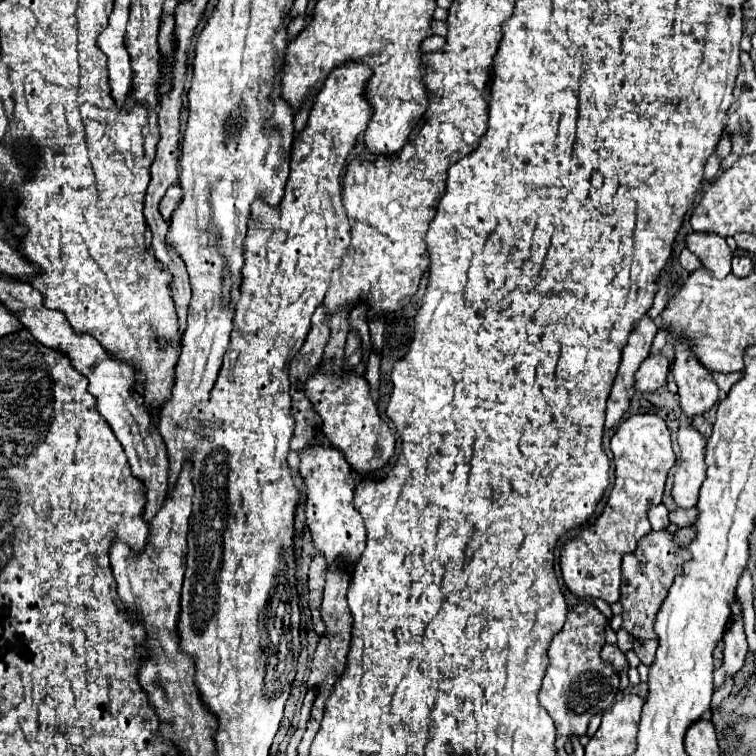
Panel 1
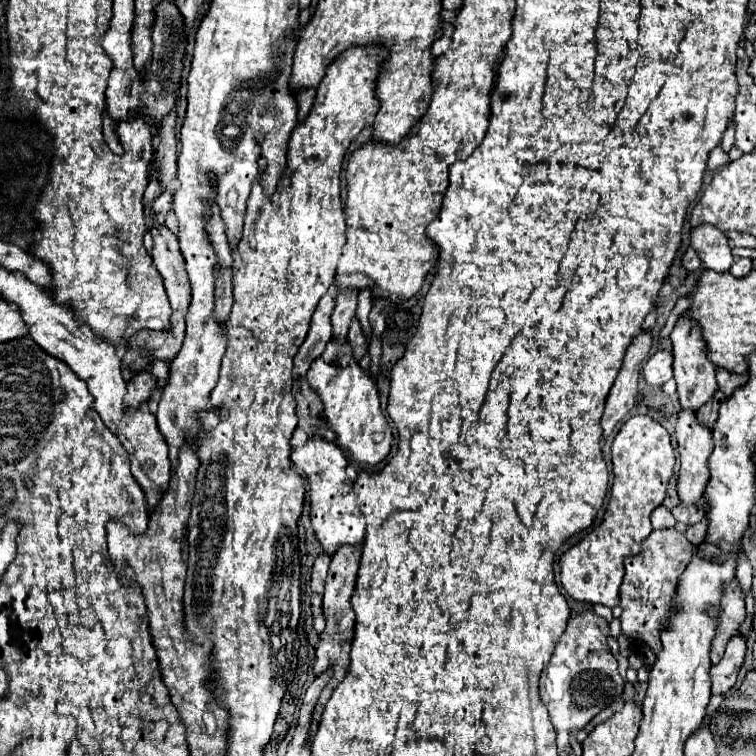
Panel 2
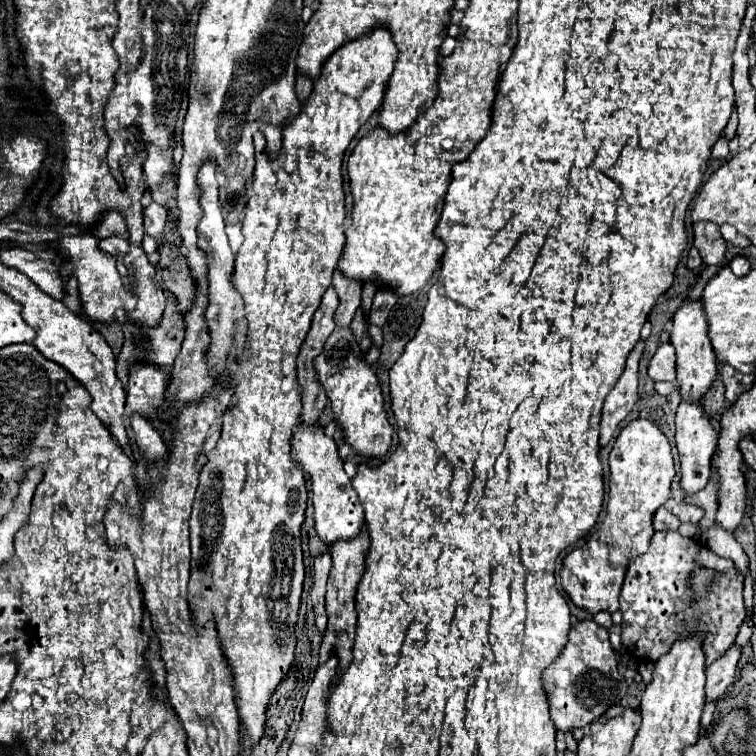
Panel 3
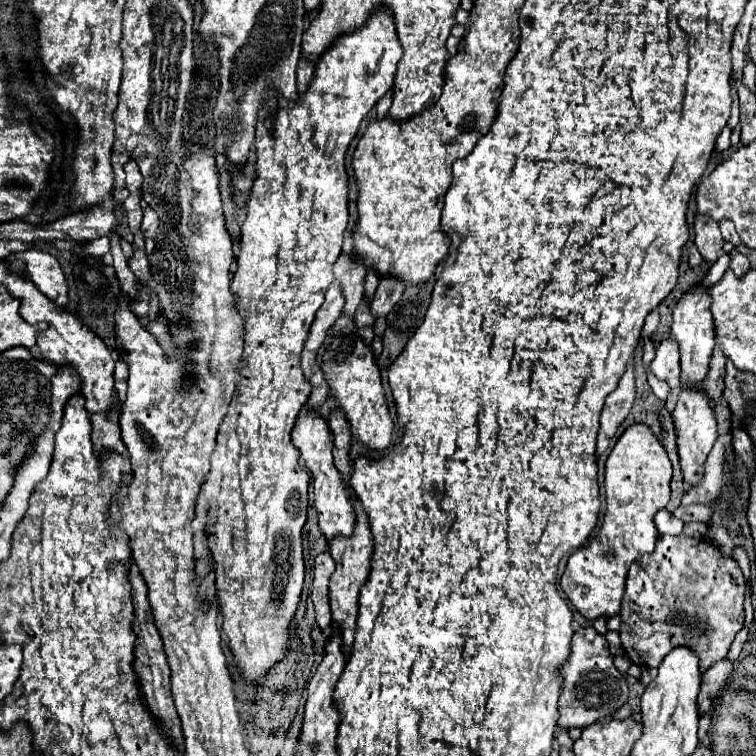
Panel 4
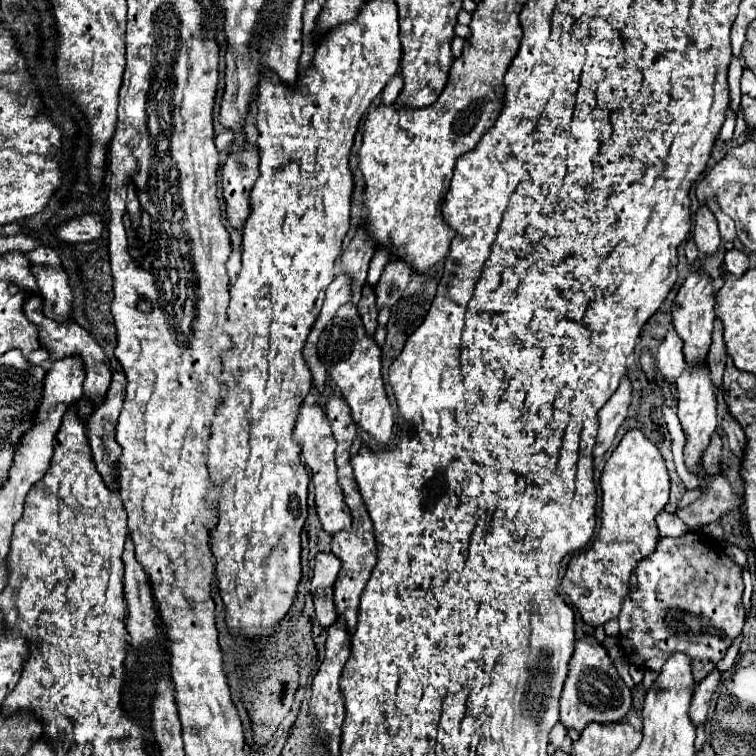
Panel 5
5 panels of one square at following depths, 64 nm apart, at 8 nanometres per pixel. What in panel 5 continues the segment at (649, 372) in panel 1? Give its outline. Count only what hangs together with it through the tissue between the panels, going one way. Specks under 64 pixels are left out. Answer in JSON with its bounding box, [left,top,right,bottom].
[656,330,686,380]

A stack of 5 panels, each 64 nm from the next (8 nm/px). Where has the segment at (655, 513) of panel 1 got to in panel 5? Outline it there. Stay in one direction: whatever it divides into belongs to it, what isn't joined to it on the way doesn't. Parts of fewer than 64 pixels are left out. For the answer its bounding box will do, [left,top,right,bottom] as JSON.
[656,510,688,536]

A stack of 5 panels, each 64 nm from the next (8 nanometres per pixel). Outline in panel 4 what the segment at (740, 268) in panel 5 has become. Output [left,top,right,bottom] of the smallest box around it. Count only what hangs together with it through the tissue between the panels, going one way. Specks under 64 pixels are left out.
[730,250,750,278]

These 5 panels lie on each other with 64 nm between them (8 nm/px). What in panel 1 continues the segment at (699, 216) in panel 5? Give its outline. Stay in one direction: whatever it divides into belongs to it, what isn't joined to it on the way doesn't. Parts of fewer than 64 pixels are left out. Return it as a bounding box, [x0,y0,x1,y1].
[686,232,734,278]

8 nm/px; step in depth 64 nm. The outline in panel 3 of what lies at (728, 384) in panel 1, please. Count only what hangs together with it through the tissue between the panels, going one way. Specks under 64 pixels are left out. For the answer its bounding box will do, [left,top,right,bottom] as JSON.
[720,364,754,402]

